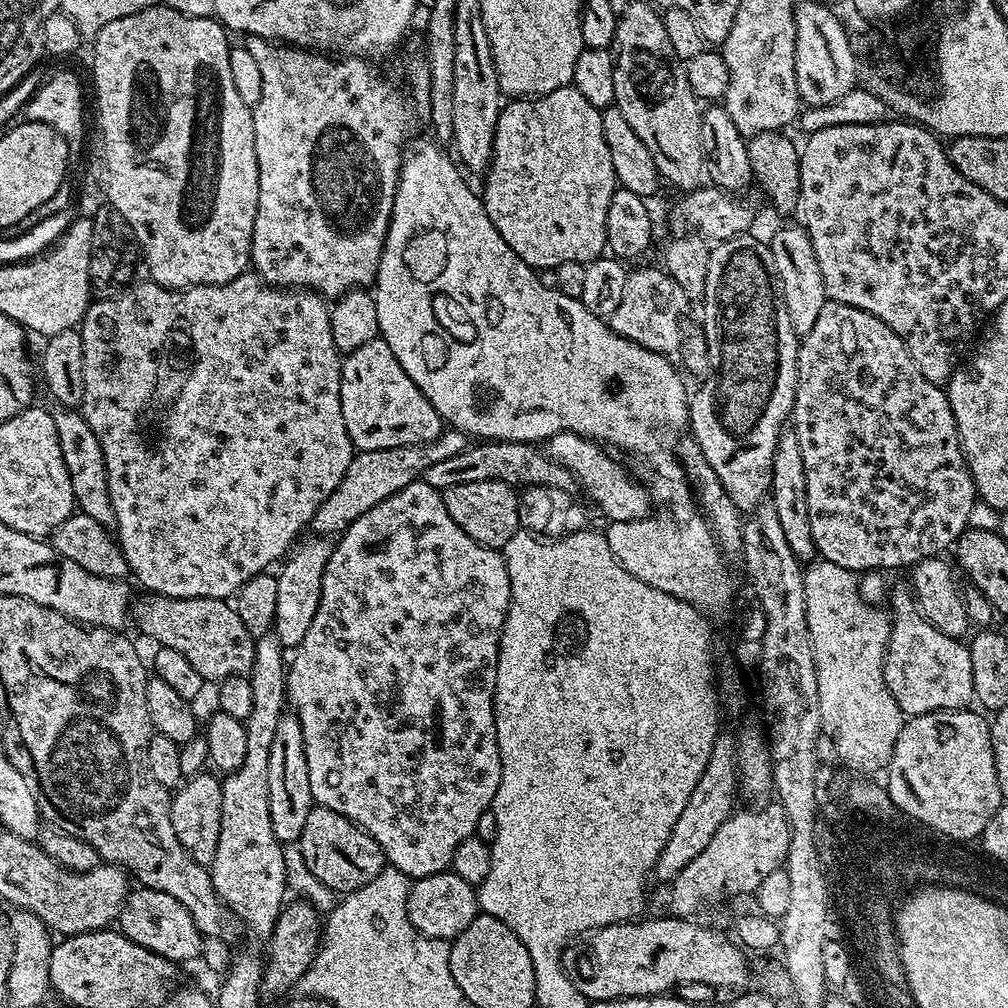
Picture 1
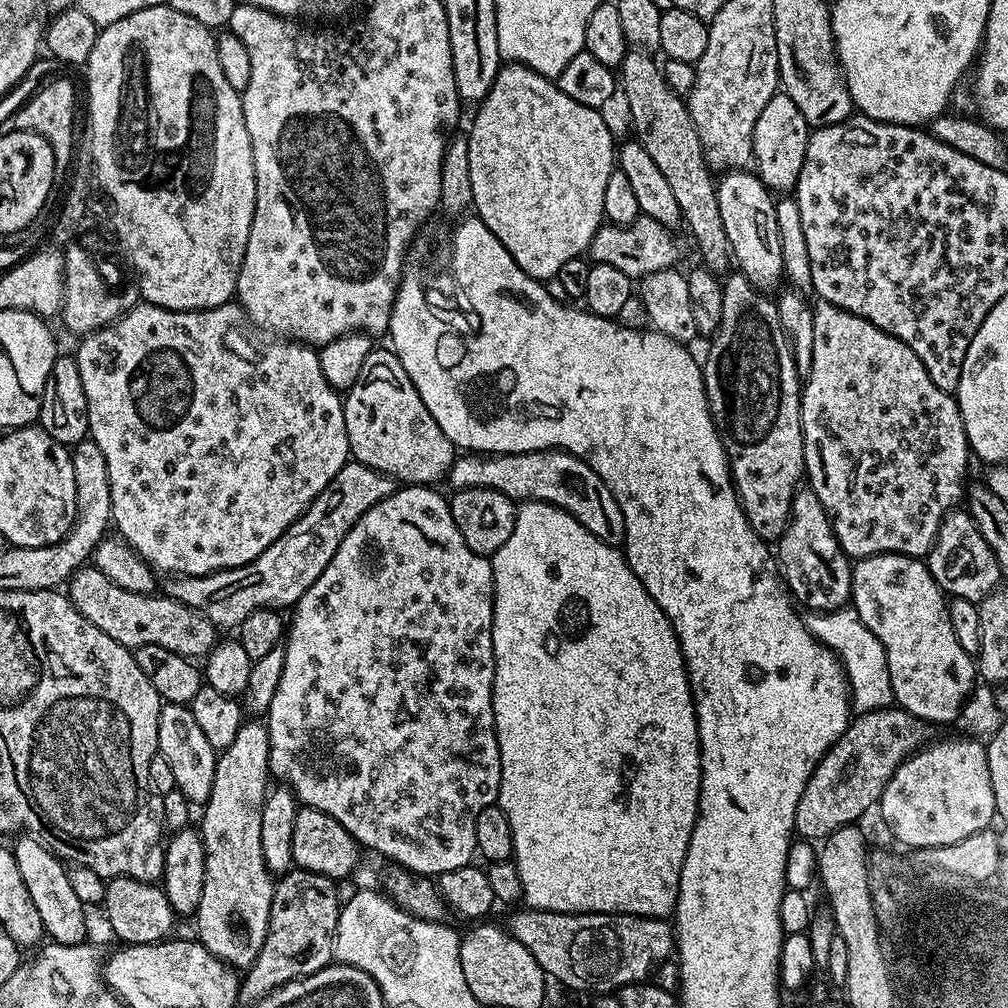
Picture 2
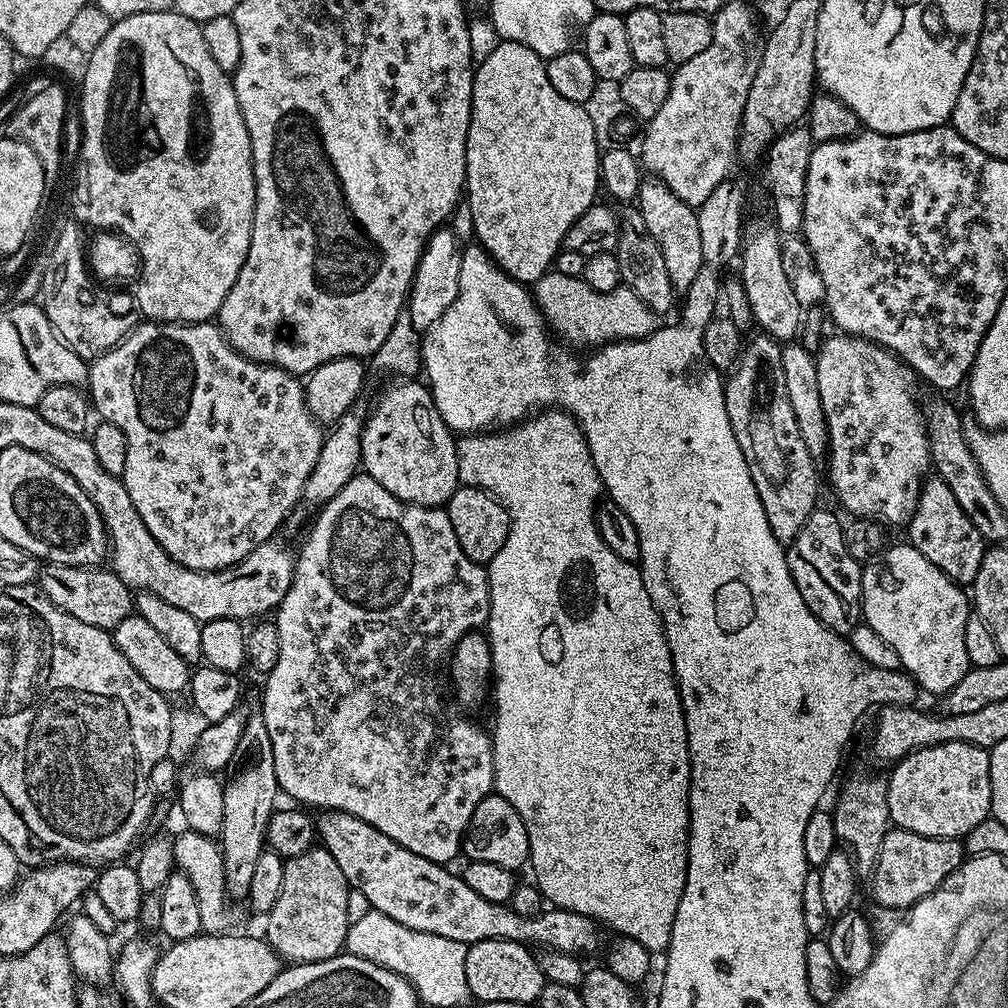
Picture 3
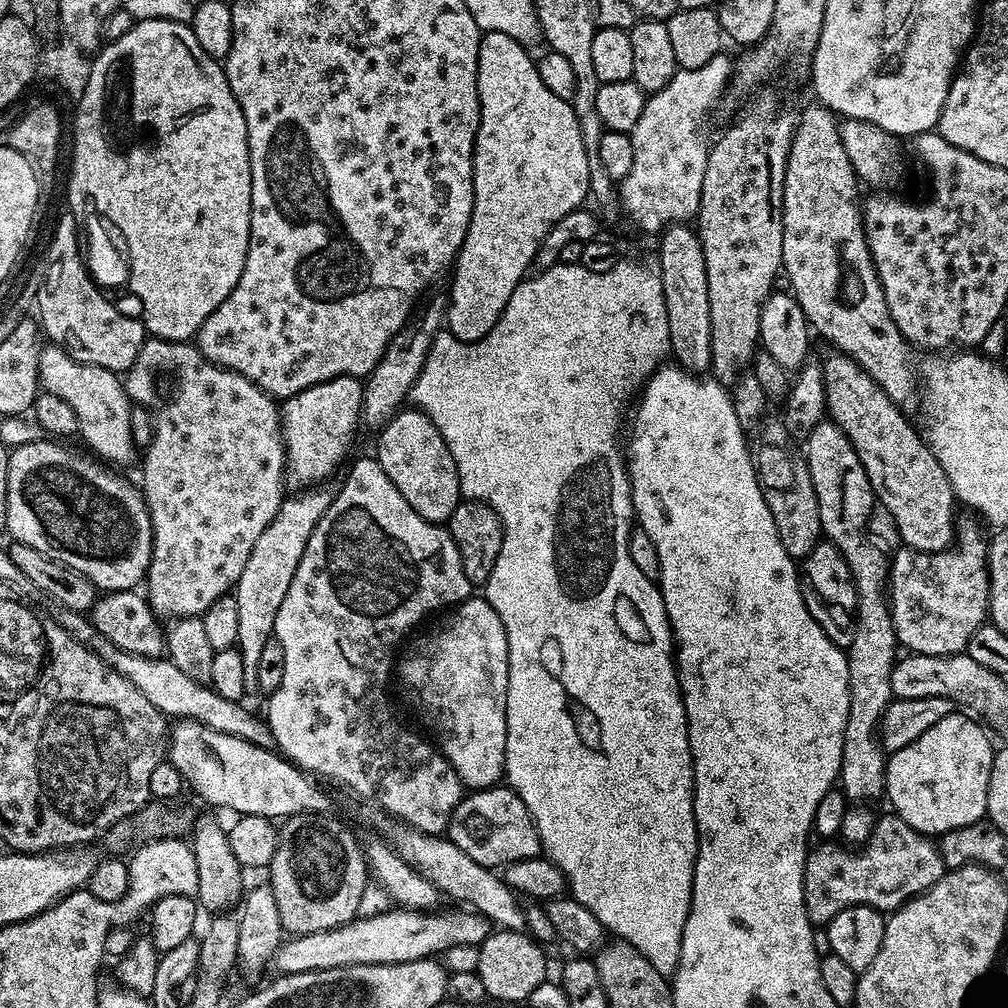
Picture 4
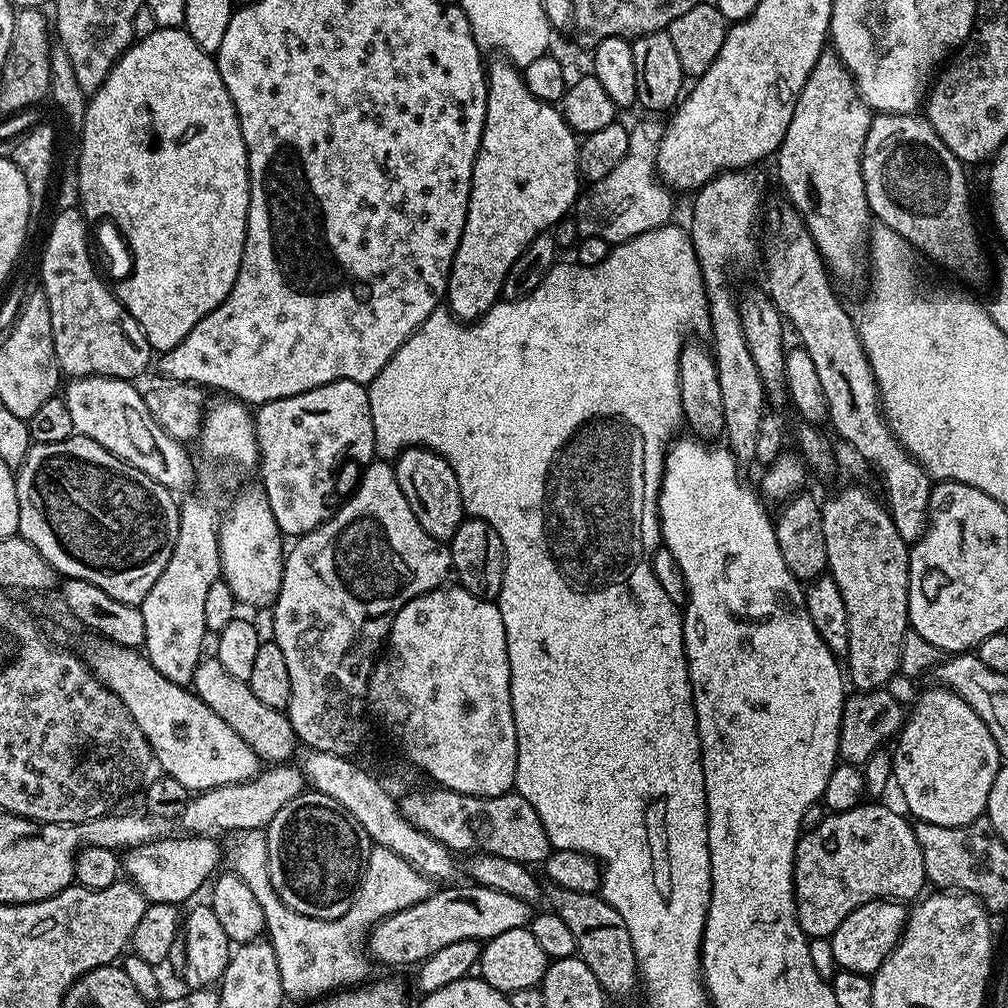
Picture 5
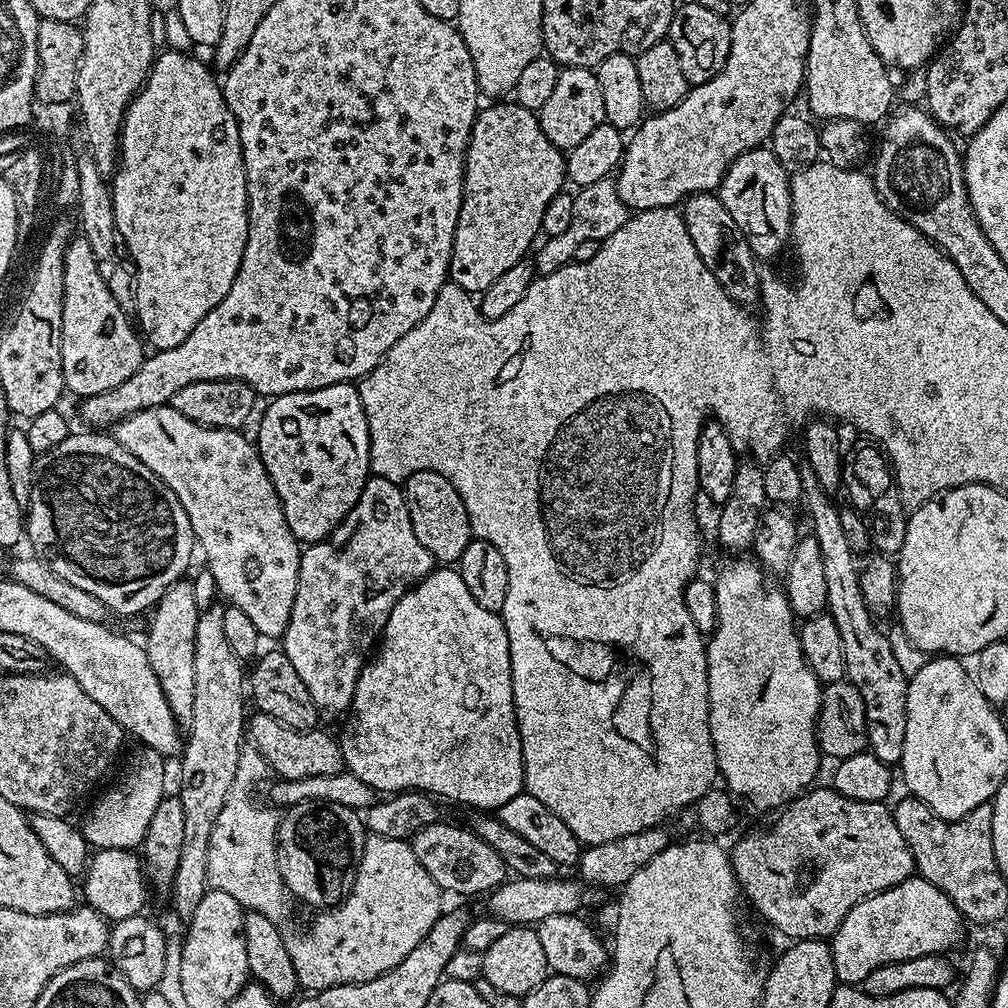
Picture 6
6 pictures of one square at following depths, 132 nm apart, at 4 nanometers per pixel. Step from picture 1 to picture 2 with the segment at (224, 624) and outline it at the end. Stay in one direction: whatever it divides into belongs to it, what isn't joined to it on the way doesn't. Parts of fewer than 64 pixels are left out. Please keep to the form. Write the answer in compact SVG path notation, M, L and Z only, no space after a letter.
M85 566L77 570L71 580L67 581L66 595L72 601L72 605L86 619L94 622L94 626L98 626L98 630L102 630L102 634L110 634L110 638L114 638L114 642L133 650L142 646L162 646L166 650L174 650L174 654L179 656L204 658L218 643L217 625L212 624L210 618L206 618L198 610L163 594L134 594L130 590L122 590L122 586L110 582L110 578L106 578L106 574L102 574L102 570L98 570L95 566Z

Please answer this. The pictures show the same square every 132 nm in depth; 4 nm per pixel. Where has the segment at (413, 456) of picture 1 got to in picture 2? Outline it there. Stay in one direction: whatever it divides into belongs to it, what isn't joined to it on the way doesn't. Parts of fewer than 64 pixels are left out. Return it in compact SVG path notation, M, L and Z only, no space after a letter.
M349 462L314 498L312 505L297 518L258 558L237 568L224 568L208 576L173 575L162 584L163 595L198 610L221 629L235 629L256 608L291 609L302 594L318 582L322 570L330 566L330 558L338 550L342 538L366 510L396 491L397 481L375 472L370 466Z

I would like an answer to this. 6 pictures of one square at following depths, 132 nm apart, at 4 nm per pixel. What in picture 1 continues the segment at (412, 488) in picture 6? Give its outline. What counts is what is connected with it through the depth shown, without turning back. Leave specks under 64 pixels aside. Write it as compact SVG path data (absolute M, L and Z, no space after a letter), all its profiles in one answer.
M382 338L347 353L340 366L340 401L353 449L361 452L410 446L440 437L442 421L418 386L402 370L394 350Z

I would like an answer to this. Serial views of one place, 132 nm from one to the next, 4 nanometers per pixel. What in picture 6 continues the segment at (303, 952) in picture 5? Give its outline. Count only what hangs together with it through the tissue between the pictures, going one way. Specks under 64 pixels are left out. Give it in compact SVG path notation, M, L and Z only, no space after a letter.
M252 747L243 749L238 758L237 774L225 804L218 814L210 833L206 854L207 887L230 894L248 912L266 914L270 922L280 925L280 933L286 942L290 962L294 962L294 974L304 976L299 948L320 948L320 976L324 980L314 986L316 992L343 984L370 982L386 974L426 934L430 926L442 915L440 897L442 891L421 862L415 857L408 840L395 840L369 835L364 842L364 857L356 868L354 886L339 904L329 907L308 929L299 928L288 917L288 904L284 901L286 889L280 879L280 867L276 865L276 832L280 828L280 816L275 807L263 808L252 801L252 787L270 776L270 769L263 757Z

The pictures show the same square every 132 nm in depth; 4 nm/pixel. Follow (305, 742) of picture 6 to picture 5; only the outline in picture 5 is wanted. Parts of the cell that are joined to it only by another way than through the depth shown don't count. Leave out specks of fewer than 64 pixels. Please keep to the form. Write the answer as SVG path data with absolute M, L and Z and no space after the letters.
M206 656L201 659L195 668L191 687L196 696L204 701L206 706L210 706L254 750L261 761L268 764L284 764L292 760L290 758L298 747L298 741L287 715L281 709L268 707L255 698L247 681L227 674L216 657Z

